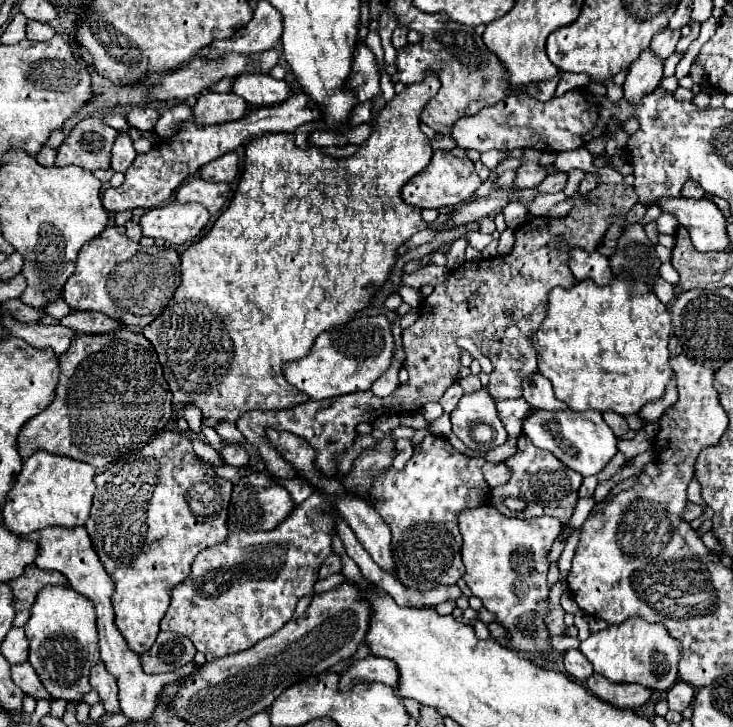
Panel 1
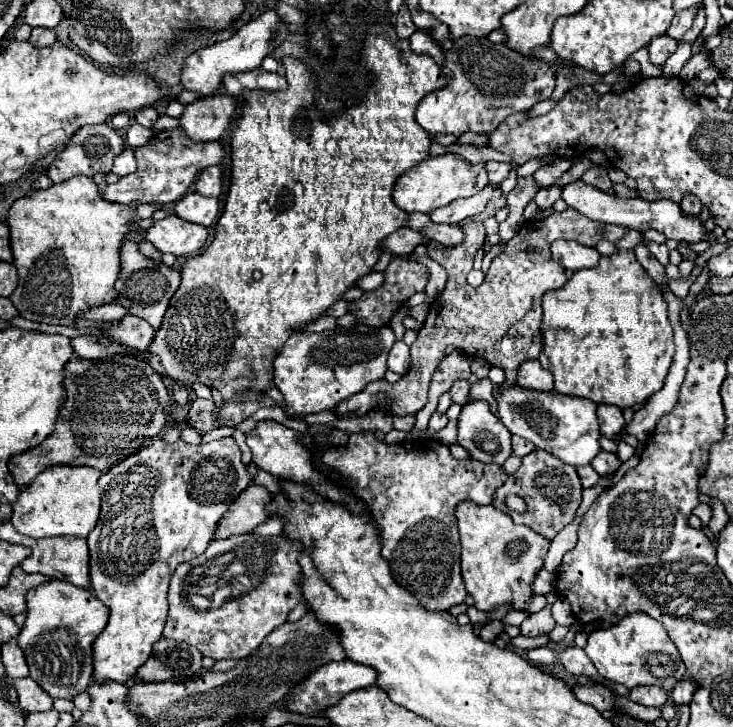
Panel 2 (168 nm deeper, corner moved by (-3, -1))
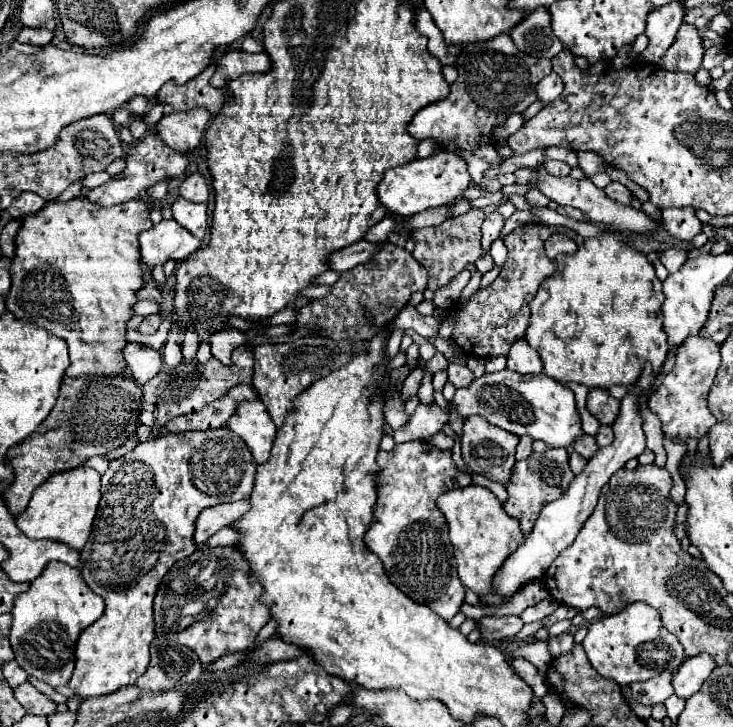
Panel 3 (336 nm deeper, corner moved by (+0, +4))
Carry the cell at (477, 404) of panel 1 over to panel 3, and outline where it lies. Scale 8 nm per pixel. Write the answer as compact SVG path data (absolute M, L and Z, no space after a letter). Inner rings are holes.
M471 415L469 421L465 421L465 425L463 425L459 443L463 449L463 461L475 473L481 473L487 479L499 481L499 483L505 483L511 477L511 469L515 465L515 447L519 443L519 437L513 437L513 433L505 433L503 429L489 425L489 421L485 421L485 417L481 417L481 415ZM485 441L489 441L491 447L483 447Z

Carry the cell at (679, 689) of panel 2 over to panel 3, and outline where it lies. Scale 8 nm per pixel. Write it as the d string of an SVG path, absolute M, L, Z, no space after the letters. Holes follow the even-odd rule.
M707 653L685 659L681 663L681 669L677 669L677 673L673 677L675 695L681 699L689 699L693 693L697 693L701 689L703 681L711 675L713 669L715 669L715 661Z

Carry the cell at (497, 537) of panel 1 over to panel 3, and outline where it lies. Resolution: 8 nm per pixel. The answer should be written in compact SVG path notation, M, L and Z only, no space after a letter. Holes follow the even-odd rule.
M479 485L447 491L437 499L437 505L443 511L449 525L457 573L463 587L475 591L477 595L493 593L495 573L501 569L505 559L525 541L519 523L501 509L501 501L489 489Z

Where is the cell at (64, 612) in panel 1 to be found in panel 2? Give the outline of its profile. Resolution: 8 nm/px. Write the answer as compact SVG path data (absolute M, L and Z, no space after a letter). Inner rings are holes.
M48 580L26 594L26 622L18 634L18 646L30 668L30 678L52 698L72 700L92 682L92 642L106 628L110 610L90 590L66 580Z

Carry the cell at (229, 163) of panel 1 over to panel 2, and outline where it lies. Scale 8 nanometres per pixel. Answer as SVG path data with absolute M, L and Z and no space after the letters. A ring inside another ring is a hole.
M208 166L196 178L196 192L206 198L216 198L222 192L222 172L218 166Z

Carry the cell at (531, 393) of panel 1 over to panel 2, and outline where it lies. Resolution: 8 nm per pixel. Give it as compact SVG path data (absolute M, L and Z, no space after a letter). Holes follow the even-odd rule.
M526 360L518 366L518 386L534 388L534 390L552 390L552 372L542 368L538 360Z

